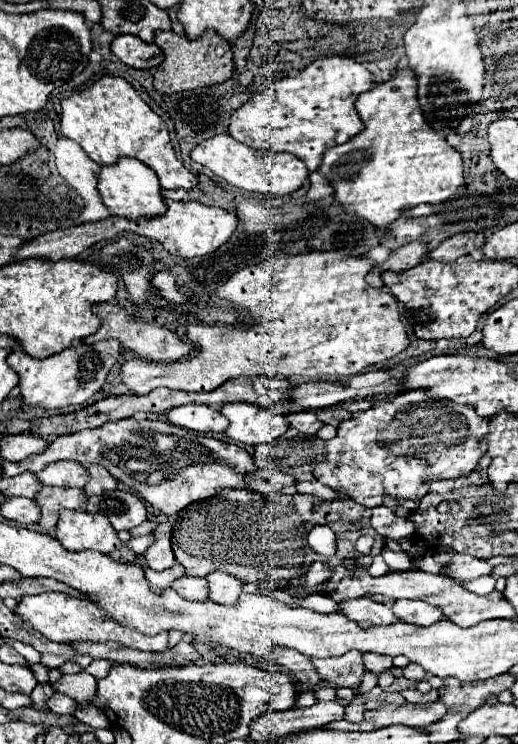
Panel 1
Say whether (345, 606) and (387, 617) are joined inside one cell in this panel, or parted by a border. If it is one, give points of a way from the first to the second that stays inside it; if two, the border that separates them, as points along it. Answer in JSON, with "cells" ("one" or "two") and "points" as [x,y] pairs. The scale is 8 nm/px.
{"cells":"one","points":[[385,615]]}

